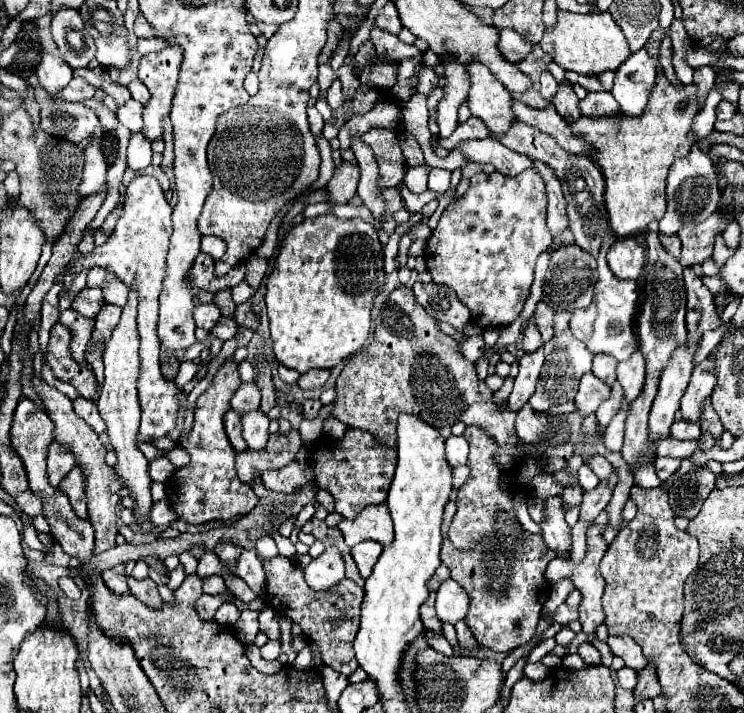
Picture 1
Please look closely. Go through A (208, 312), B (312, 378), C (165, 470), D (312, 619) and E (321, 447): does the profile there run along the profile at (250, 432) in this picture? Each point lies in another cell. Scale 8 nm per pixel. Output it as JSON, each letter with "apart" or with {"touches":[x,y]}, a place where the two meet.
{"A":"apart","B":"apart","C":"apart","D":"apart","E":"apart"}

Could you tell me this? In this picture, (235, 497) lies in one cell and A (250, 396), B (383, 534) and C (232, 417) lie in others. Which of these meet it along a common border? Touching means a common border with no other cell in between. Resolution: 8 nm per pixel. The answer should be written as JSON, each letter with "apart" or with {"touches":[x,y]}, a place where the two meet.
{"A":{"touches":[233,394]},"B":"apart","C":{"touches":[226,433]}}

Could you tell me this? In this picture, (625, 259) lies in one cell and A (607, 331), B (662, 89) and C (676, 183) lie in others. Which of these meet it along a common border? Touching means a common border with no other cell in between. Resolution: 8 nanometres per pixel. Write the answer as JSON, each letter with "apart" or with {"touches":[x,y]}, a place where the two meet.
{"A":{"touches":[610,269]},"B":{"touches":[625,236]},"C":"apart"}

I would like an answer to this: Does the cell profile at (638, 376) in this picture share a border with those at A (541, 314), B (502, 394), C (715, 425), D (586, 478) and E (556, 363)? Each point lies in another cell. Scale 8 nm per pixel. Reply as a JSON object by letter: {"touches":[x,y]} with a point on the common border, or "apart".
{"A":"apart","B":"apart","C":"apart","D":"apart","E":"apart"}

